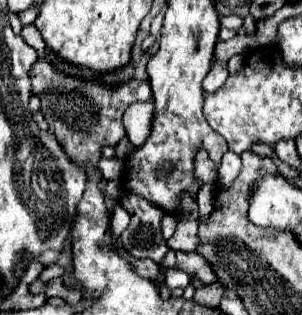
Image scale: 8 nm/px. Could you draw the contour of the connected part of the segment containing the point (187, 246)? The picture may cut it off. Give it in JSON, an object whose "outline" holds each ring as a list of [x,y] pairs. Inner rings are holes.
{"outline":[[[181,221],[177,225],[175,235],[167,241],[171,249],[181,249],[181,251],[195,251],[197,247],[197,223],[195,221]]]}

